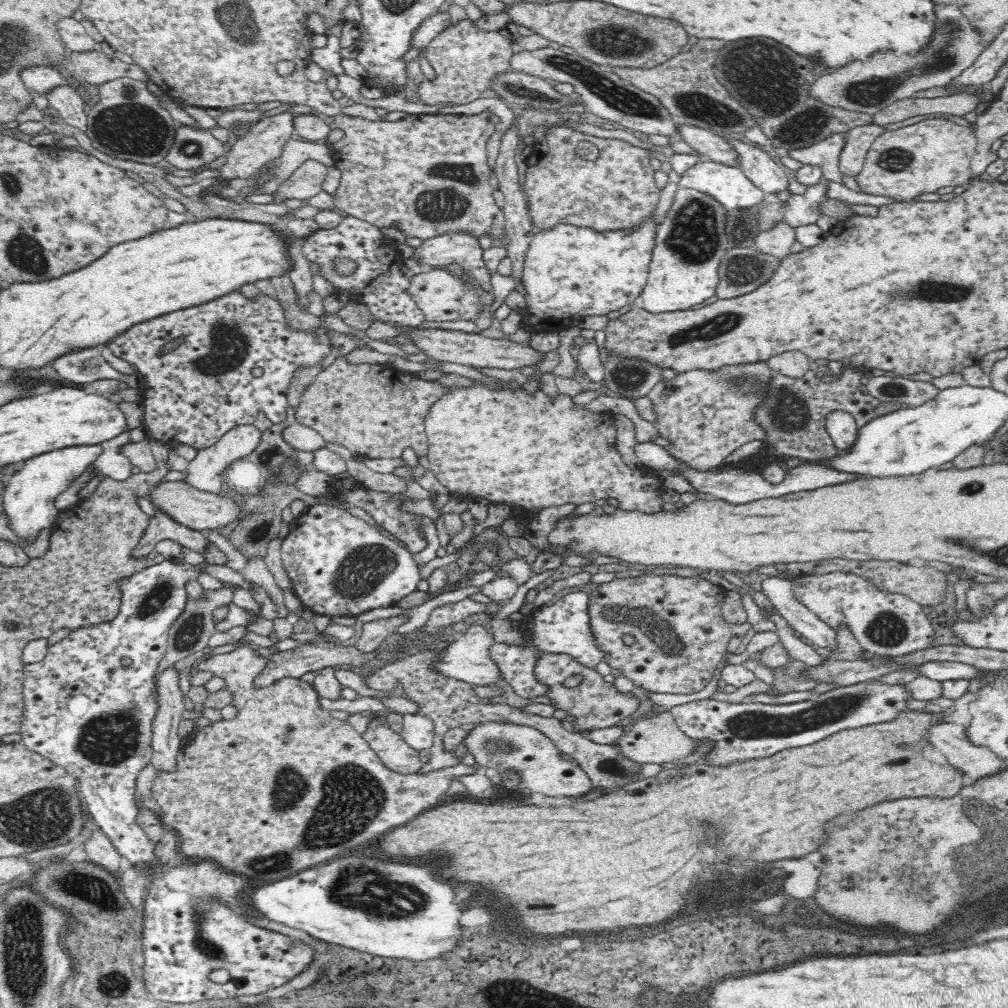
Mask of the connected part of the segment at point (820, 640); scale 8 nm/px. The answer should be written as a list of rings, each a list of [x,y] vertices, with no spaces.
[[[768,576],[761,580],[761,587],[763,593],[793,631],[800,633],[808,643],[813,646],[818,646],[818,648],[827,648],[828,651],[834,651],[837,648],[837,632],[835,632],[832,627],[828,626],[828,624],[822,622],[822,620],[812,613],[807,606],[804,606],[796,597],[794,597],[792,581],[790,578],[784,576]]]

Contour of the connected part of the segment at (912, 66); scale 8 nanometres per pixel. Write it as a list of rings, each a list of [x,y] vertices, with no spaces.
[[[954,2],[935,8],[936,20],[932,42],[922,52],[900,58],[906,60],[906,64],[894,64],[896,54],[892,50],[876,52],[866,60],[854,60],[818,77],[811,86],[810,96],[828,106],[873,115],[892,102],[910,98],[918,90],[945,86],[952,78],[960,76],[962,71],[977,61],[980,53],[992,40],[982,40],[981,32],[971,26],[970,21]]]

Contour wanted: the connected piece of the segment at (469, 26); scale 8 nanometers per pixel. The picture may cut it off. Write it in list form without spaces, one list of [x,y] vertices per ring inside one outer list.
[[[469,18],[460,19],[444,28],[440,34],[436,34],[430,44],[423,51],[424,56],[429,60],[430,66],[436,72],[436,79],[432,82],[427,79],[418,85],[420,102],[424,104],[438,104],[438,102],[454,102],[454,104],[468,104],[477,98],[490,86],[490,78],[494,74],[510,70],[510,56],[512,56],[513,41],[507,36],[499,33],[499,30],[486,31],[477,27]]]

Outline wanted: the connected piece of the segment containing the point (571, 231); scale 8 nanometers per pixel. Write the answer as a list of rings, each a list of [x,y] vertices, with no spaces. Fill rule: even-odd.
[[[652,214],[634,229],[598,232],[589,227],[578,227],[567,223],[556,224],[553,228],[542,229],[533,234],[532,242],[525,254],[522,285],[526,288],[528,314],[536,316],[536,324],[562,324],[568,318],[582,320],[585,316],[604,316],[612,310],[632,304],[648,284],[649,264],[658,232],[657,222]]]

